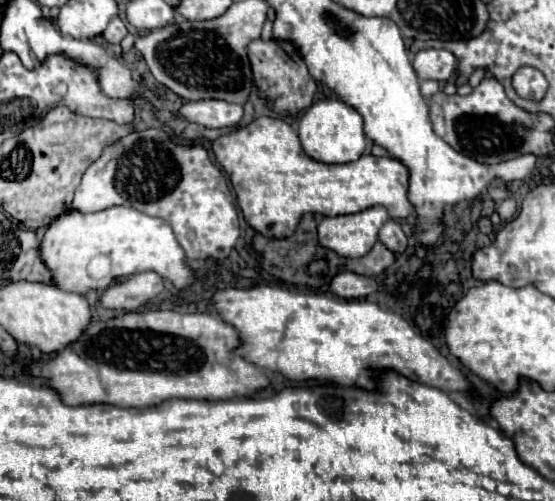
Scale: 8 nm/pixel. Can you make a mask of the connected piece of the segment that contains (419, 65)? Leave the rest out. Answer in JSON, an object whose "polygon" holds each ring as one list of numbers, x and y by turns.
{"polygon":[[422,49,412,57,412,67,414,67,418,79,422,79,422,81,424,79,446,81,456,71,456,59,450,51,446,51,446,61,442,61,438,49]]}

